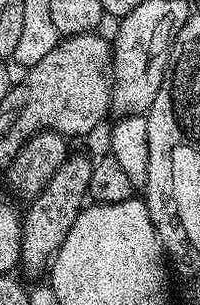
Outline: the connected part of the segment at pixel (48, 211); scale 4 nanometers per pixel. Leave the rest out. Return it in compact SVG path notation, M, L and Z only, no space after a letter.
M68 153L65 164L57 168L57 173L36 198L30 199L28 210L22 211L23 244L19 257L22 269L31 274L39 274L50 267L56 252L61 248L65 236L69 236L69 228L73 228L73 220L77 220L89 198L89 176L91 175L90 157L83 154Z

